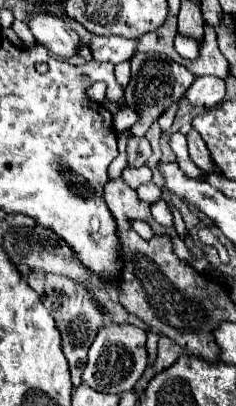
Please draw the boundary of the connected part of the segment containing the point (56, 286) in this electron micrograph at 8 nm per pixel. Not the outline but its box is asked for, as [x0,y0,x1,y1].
[26,271,104,389]

